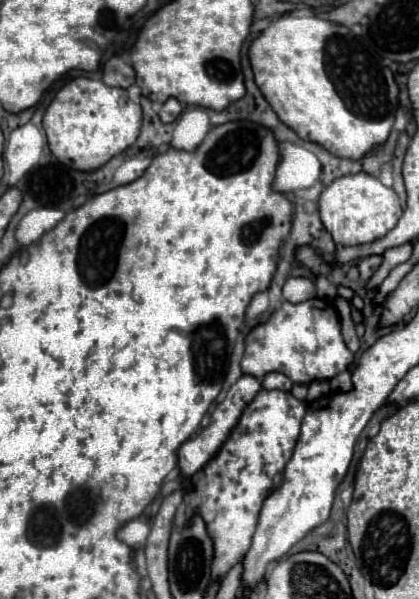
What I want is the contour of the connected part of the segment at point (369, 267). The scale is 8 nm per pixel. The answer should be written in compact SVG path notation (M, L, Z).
M370 255L370 257L364 257L360 263L358 263L358 269L360 269L360 279L362 281L368 281L374 271L380 267L382 263L382 257L380 255Z

